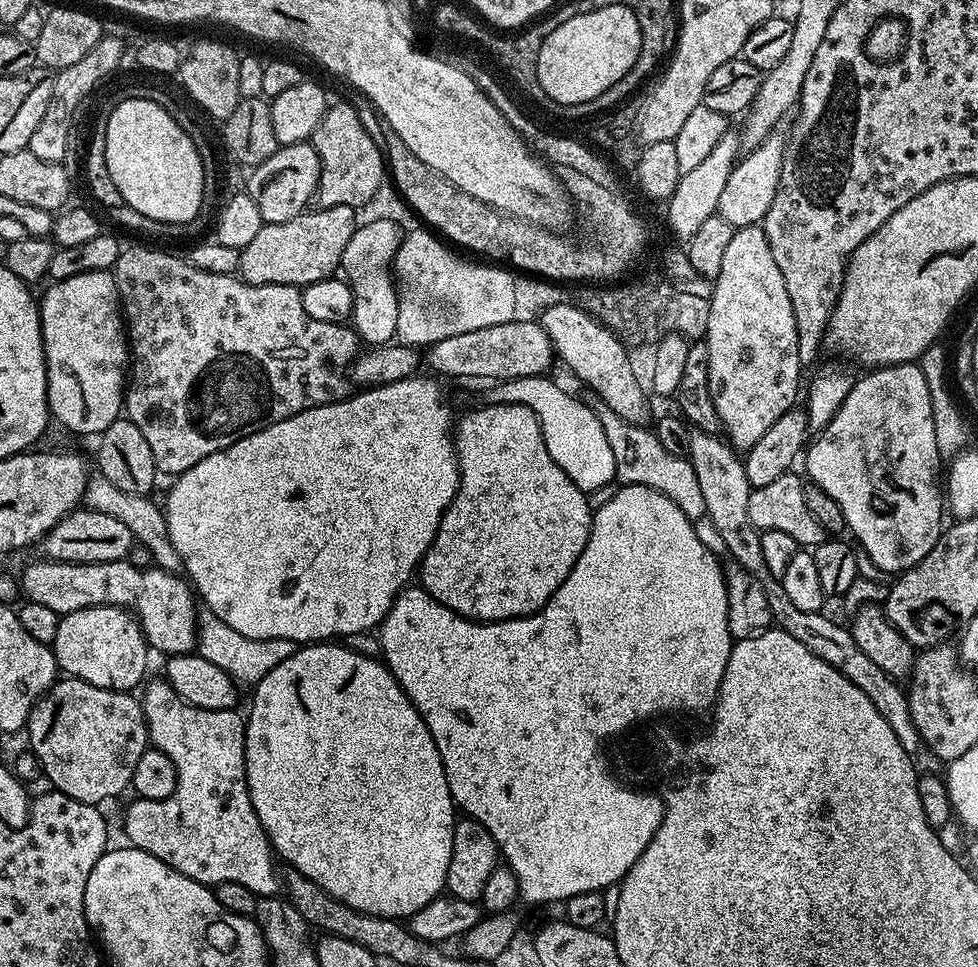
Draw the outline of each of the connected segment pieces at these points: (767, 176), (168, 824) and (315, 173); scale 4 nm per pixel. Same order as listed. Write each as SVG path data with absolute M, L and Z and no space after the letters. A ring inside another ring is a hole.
M783 131L771 132L756 148L741 155L736 168L730 174L726 186L722 189L722 198L718 198L717 213L735 230L751 224L760 224L766 210L770 210L770 202L774 202L774 194L778 190L778 182L782 174L786 136Z
M163 678L149 679L143 685L142 703L144 717L148 727L148 738L151 747L174 762L178 782L174 794L165 800L135 801L133 808L124 812L124 836L131 847L146 850L146 854L154 854L166 866L178 870L178 874L186 874L186 878L194 878L194 882L215 886L222 882L238 882L238 886L246 886L257 898L274 896L281 891L282 876L276 872L277 857L272 850L272 843L262 830L258 818L254 814L254 806L250 802L246 770L244 769L244 726L246 723L239 711L206 710L186 703Z
M311 143L285 144L277 147L266 162L255 165L247 177L247 193L258 202L258 214L266 224L290 222L298 213L309 207L315 197L316 187L320 181L320 159L312 149Z

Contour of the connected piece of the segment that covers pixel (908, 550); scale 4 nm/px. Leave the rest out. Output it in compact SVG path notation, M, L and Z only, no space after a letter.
M919 363L890 364L864 375L868 376L861 375L850 394L846 394L846 402L842 402L838 414L834 414L823 430L815 433L803 453L802 465L808 471L807 479L842 506L847 531L856 535L859 551L872 559L874 567L899 574L922 562L940 537L946 500L936 475L939 472L941 475L942 457L934 438L930 390Z

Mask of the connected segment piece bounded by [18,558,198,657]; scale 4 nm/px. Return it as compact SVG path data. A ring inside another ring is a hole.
M41 558L33 564L26 565L24 573L19 573L18 576L20 591L25 601L38 602L49 610L54 610L59 616L65 616L74 610L86 610L98 606L127 608L139 622L149 645L155 651L157 648L158 651L164 652L165 657L189 655L198 644L198 600L193 589L183 579L180 581L180 578L177 573L165 572L163 568L155 566L141 568L139 564L128 558L97 564L71 564L65 560Z

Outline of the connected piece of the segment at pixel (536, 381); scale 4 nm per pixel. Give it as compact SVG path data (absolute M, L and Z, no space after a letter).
M547 375L503 381L503 399L514 405L526 405L533 410L542 426L543 441L556 465L562 467L572 484L586 494L613 483L616 477L614 452L606 439L602 424L594 414L591 405L572 396Z

